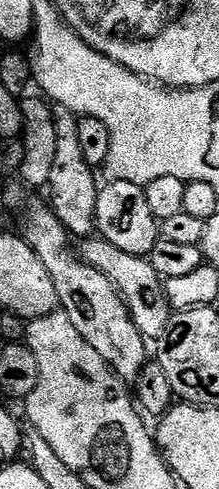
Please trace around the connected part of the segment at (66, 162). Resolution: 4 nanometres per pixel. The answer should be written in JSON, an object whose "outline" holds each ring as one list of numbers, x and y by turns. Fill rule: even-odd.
{"outline":[[62,107,55,109,58,146,54,153,54,166,50,170,50,182,46,189,47,199,58,218,73,237,88,238,96,232,96,207,101,185,96,184,97,173,82,158,82,146,78,142,78,116]]}

